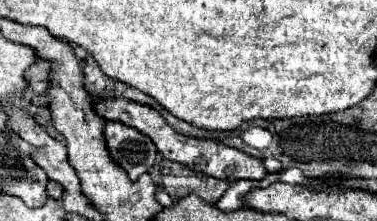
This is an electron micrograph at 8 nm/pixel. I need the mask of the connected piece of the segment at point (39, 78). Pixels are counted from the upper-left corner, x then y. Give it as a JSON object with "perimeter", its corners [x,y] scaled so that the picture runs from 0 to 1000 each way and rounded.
{"perimeter":[[[103,271],[82,308],[72,308],[72,398],[88,425],[114,425],[130,398],[130,290],[125,271]]]}

